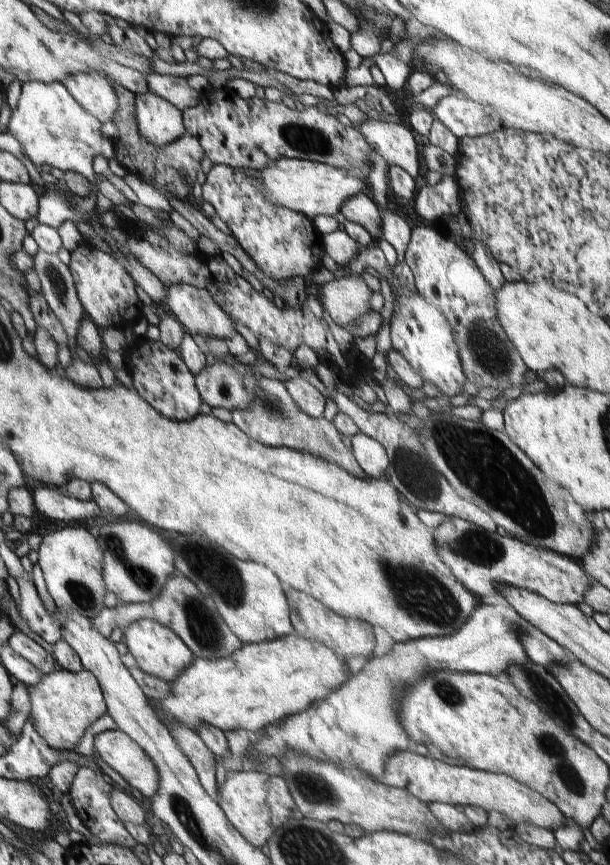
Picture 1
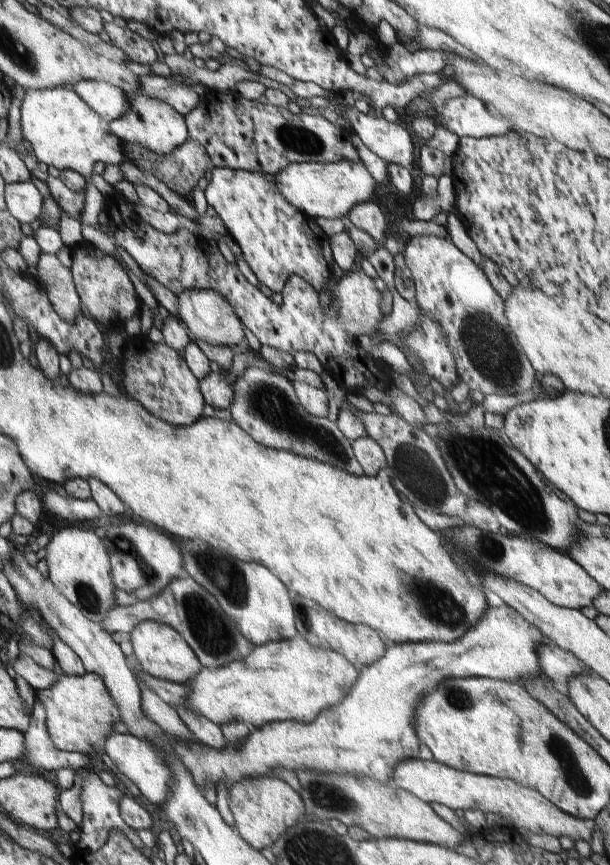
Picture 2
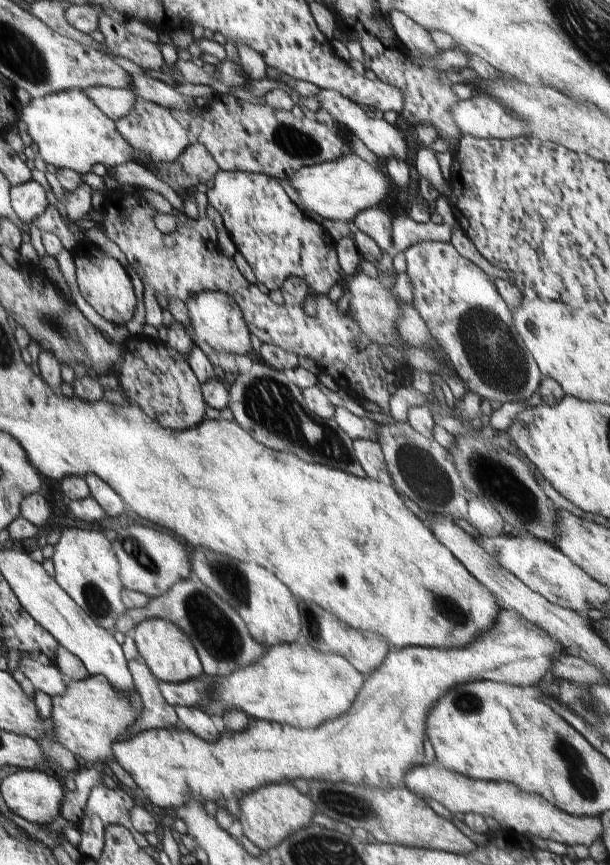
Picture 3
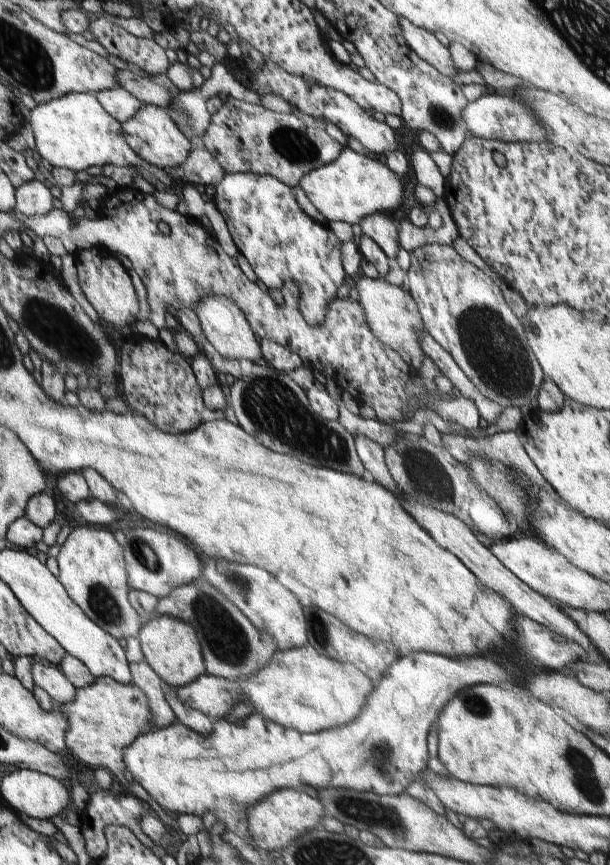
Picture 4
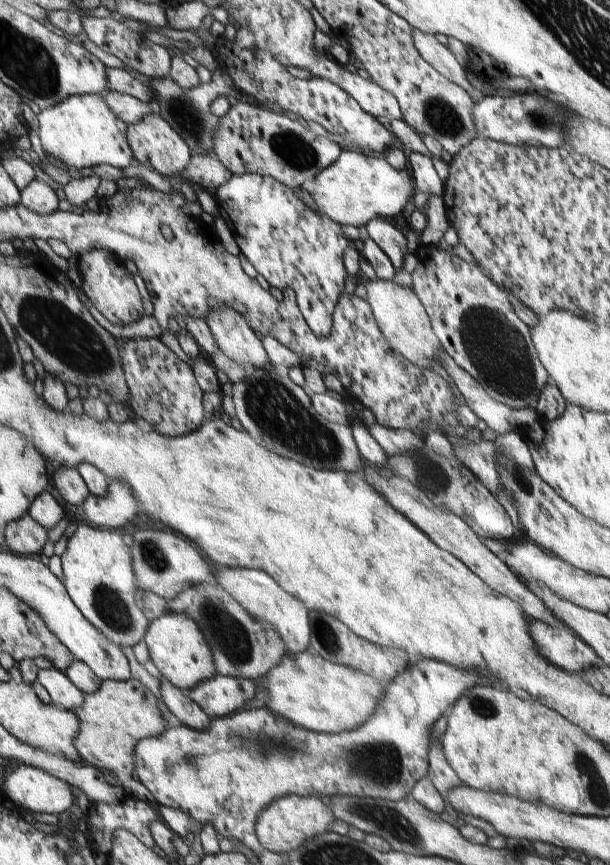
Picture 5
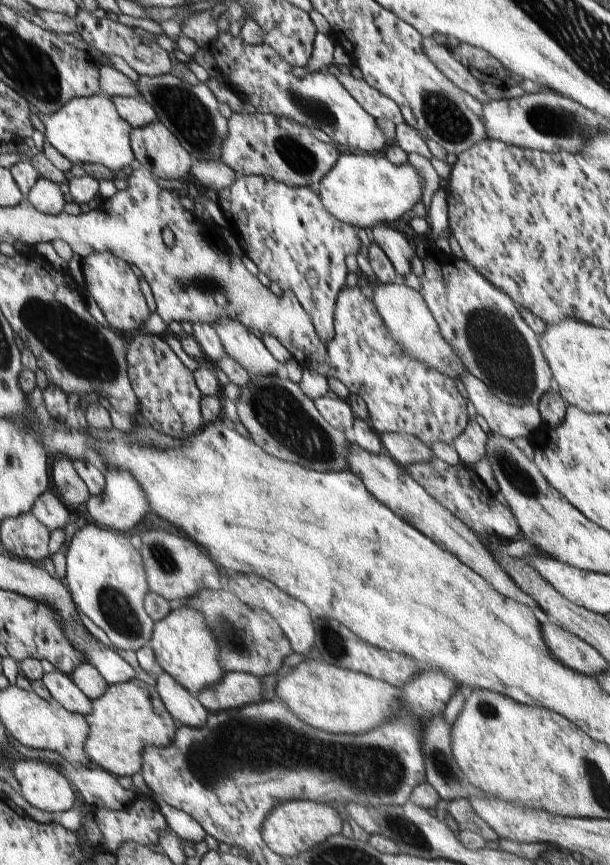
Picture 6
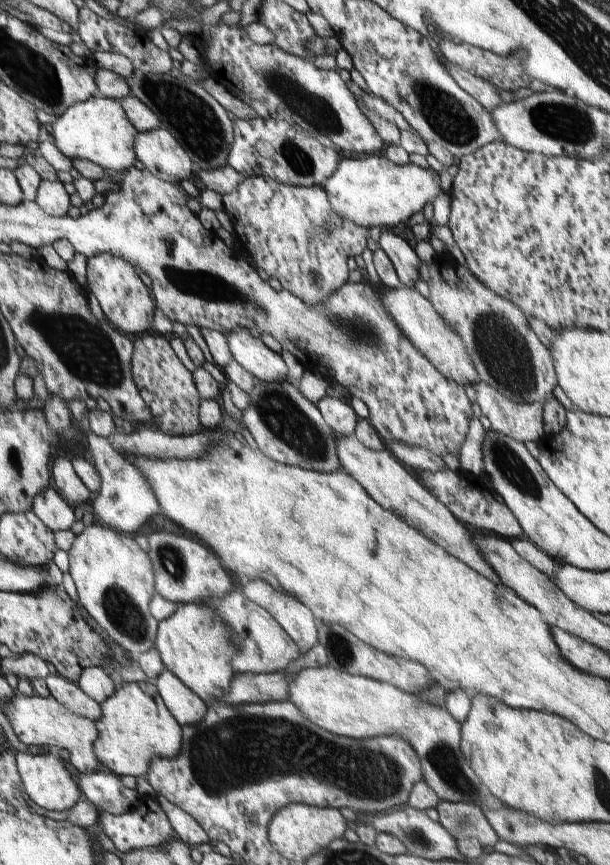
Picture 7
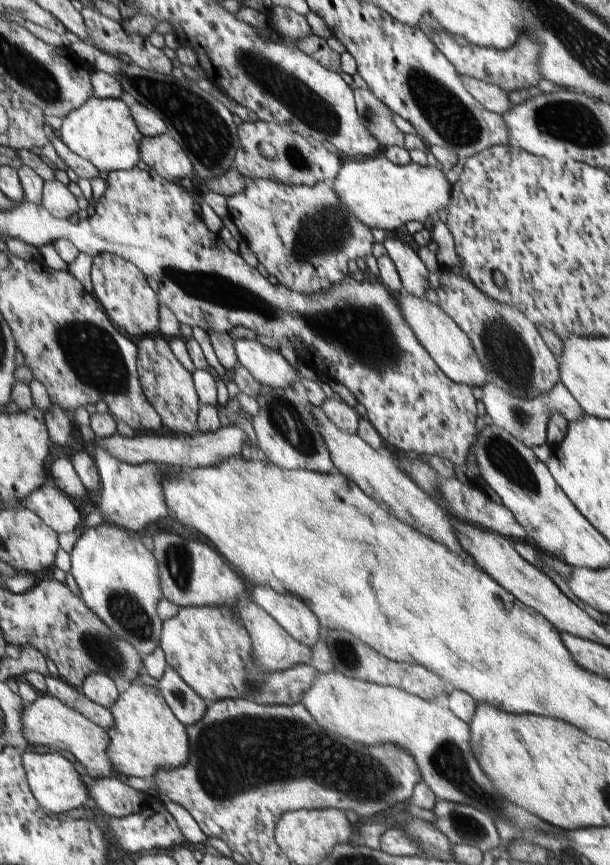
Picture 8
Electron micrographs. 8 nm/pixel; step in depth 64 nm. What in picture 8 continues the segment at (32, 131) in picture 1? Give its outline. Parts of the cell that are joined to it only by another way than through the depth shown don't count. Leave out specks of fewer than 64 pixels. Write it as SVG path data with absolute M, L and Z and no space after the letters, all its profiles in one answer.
M89 98L83 106L69 112L59 126L59 140L77 156L89 160L99 172L127 172L139 160L139 132L127 98Z

